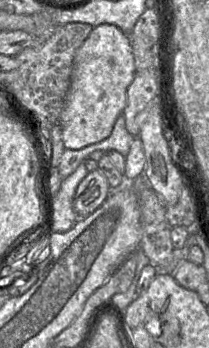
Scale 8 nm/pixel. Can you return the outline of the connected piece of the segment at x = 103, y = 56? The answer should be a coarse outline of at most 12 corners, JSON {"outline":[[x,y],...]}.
{"outline":[[113,24],[77,49],[61,112],[65,149],[108,138],[136,75]]}

